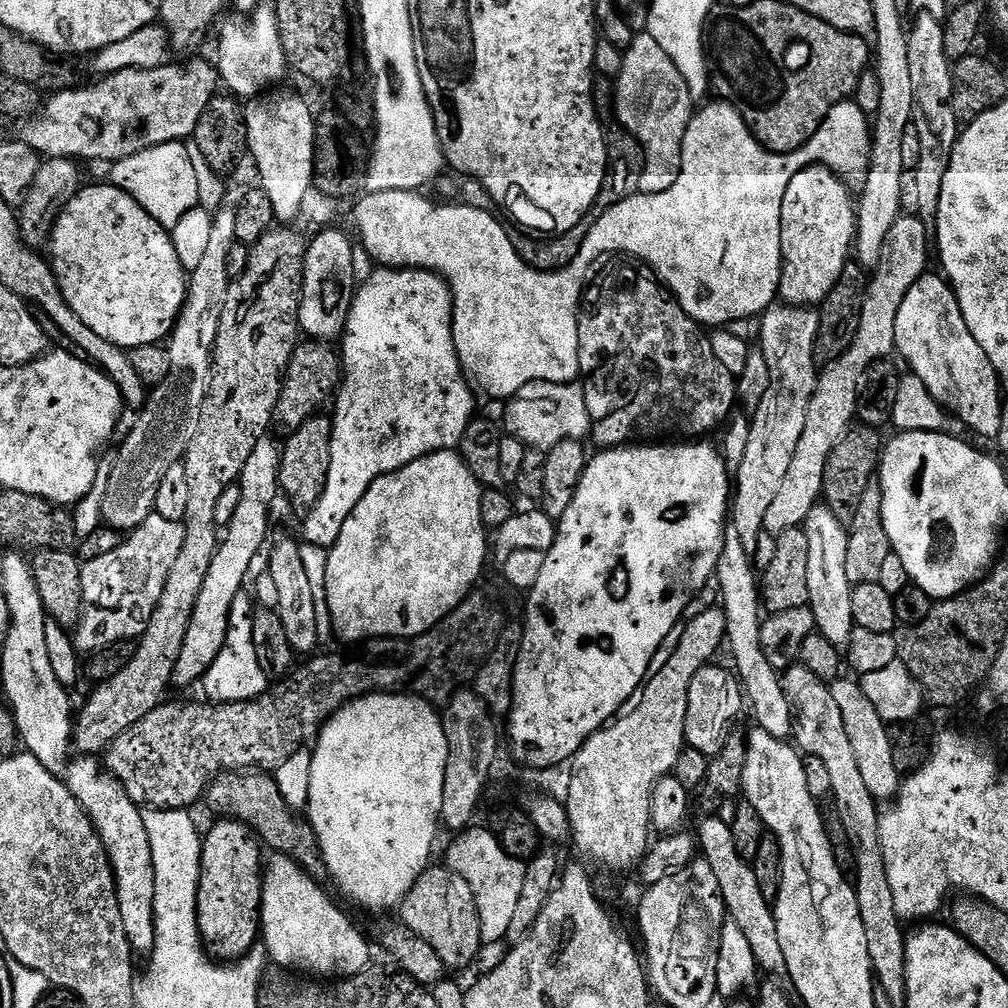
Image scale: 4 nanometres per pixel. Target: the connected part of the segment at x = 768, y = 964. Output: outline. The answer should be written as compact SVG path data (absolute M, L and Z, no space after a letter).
M716 814L708 817L700 824L698 831L698 848L702 858L710 862L710 870L714 870L714 878L718 878L720 896L724 899L724 908L730 919L740 927L743 936L750 942L750 950L754 950L757 969L761 973L769 972L776 982L788 980L786 954L782 954L782 946L778 943L778 926L773 905L764 897L764 888L756 877L753 865L738 854L738 846L734 846L732 826L719 820Z

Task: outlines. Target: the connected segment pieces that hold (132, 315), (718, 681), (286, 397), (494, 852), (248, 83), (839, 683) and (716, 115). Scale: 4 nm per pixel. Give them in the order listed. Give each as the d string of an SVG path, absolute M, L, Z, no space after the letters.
M111 182L92 184L89 188L81 187L76 196L70 198L69 204L61 209L56 217L56 224L51 231L51 246L50 267L52 273L56 275L58 286L66 298L66 302L70 302L70 308L74 310L74 314L78 314L78 318L82 318L82 322L86 322L86 326L90 326L90 330L94 330L94 334L99 334L101 338L106 338L106 342L114 342L119 348L125 350L144 347L147 344L159 345L171 337L176 320L180 317L180 311L184 309L184 300L188 297L188 276L182 262L178 262L178 254L174 251L174 242L169 229L163 228L154 218L150 218L150 214L146 214L146 210L142 210L142 206L138 206L138 202L134 202L134 198L130 198L130 194L118 190Z
M709 666L694 674L694 682L690 682L690 694L684 719L684 739L687 747L698 750L710 758L717 756L726 746L728 737L733 735L732 723L740 716L740 707L745 707L746 697L742 685L731 671Z
M311 338L301 339L290 358L284 372L284 385L276 403L275 427L285 428L285 433L292 433L302 426L310 417L321 411L320 403L329 396L335 397L338 392L338 377L342 372L342 356L332 349L331 343Z
M469 827L453 839L456 841L448 848L448 860L446 860L446 864L453 872L456 872L462 878L466 878L466 882L474 894L478 918L480 919L481 941L485 945L496 944L499 940L503 941L510 930L510 921L514 918L514 909L518 906L518 898L522 894L525 865L514 857L508 856L506 850L502 850L500 843L492 837L491 832L483 827L480 827L481 829L476 827Z
M261 3L255 12L247 18L228 20L220 32L220 60L218 76L229 93L236 98L257 97L269 89L284 76L284 68L289 67L284 56L282 38L276 21L276 10L271 3Z
M837 678L831 681L830 687L834 694L834 703L842 713L842 723L846 726L846 735L850 738L850 746L854 750L854 758L858 762L858 770L862 772L862 779L866 781L866 790L878 802L891 801L899 793L902 783L902 773L894 766L894 757L890 750L890 734L888 725L874 710L870 698L862 690L862 686L855 679L844 680Z
M846 99L822 122L819 128L811 138L802 145L798 150L781 154L770 152L762 147L752 136L752 131L746 126L746 122L740 117L740 111L732 104L715 102L716 104L705 103L704 109L697 111L688 124L686 138L684 139L684 153L682 154L682 166L678 174L678 182L670 186L657 196L645 197L637 194L618 202L610 210L599 213L596 216L594 226L590 234L586 234L586 242L582 242L582 250L578 250L578 258L570 262L565 268L559 268L557 272L538 272L529 266L512 245L512 238L509 229L504 229L495 219L497 218L491 212L483 212L477 208L472 208L469 204L463 202L444 202L441 208L436 208L432 200L427 200L419 191L390 190L389 192L372 193L361 195L355 201L356 204L356 228L360 231L359 243L369 252L373 261L377 265L386 268L426 268L435 270L444 277L444 280L450 286L452 291L452 332L456 335L459 347L472 348L472 372L476 375L475 383L485 388L492 396L504 396L511 398L515 396L522 386L526 386L535 380L545 380L555 384L570 384L577 379L576 375L580 372L580 356L582 349L580 346L580 317L582 315L582 297L586 292L586 283L584 279L588 276L588 267L595 262L599 256L604 256L607 252L625 252L625 257L635 258L643 262L656 273L657 277L666 285L669 292L675 296L677 302L690 314L690 318L695 320L701 326L716 324L712 326L732 326L735 320L748 320L751 316L759 317L768 311L777 299L780 291L780 239L782 238L782 198L786 198L786 186L790 186L790 178L798 174L804 168L809 168L811 164L823 164L825 168L835 172L845 184L849 186L860 186L868 179L868 167L870 166L870 154L872 153L872 129L870 127L869 113L861 110L851 99Z

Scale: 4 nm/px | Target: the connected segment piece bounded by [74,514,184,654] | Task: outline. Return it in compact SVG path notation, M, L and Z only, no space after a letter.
M155 514L148 516L142 526L132 529L118 550L105 554L103 558L87 561L82 567L82 602L80 622L74 629L74 643L80 654L91 654L108 648L112 644L132 642L141 636L154 614L154 606L158 606L158 598L162 598L162 586L166 586L166 574L170 574L170 566L182 554L182 538L184 525L178 521L170 521Z

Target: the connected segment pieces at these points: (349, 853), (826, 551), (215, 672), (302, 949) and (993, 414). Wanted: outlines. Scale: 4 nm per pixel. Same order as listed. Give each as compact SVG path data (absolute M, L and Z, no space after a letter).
M374 692L367 696L360 696L357 700L339 708L334 715L325 722L320 735L314 741L311 749L312 765L310 766L310 798L306 809L306 819L316 831L316 841L320 844L320 855L324 858L324 865L328 868L331 883L340 887L340 892L348 900L353 900L360 908L368 912L388 912L399 909L400 903L410 894L414 882L429 867L432 847L436 844L436 831L441 831L442 821L442 786L446 778L446 758L448 757L448 743L446 730L441 713L428 701L418 696L407 694L393 694L391 692Z
M817 506L810 510L806 522L802 525L806 539L810 541L809 571L806 587L810 589L807 607L812 609L816 619L816 632L826 638L826 642L834 642L834 646L843 649L850 642L852 630L856 627L854 622L854 606L852 605L852 589L854 587L846 578L846 546L848 545L848 528L845 521L837 516L826 506Z
M241 594L234 598L234 602L230 606L226 642L222 646L218 658L214 658L210 670L204 675L202 681L204 692L208 695L205 697L209 701L218 704L233 704L239 700L253 700L256 696L268 691L270 680L264 675L258 664L258 658L255 657L253 635L251 634L253 613L254 600L251 595Z
M279 854L271 858L262 872L264 889L260 903L262 944L269 961L316 978L347 978L367 968L373 959L372 952L363 934L352 925L351 918L296 861Z
M926 274L910 286L910 294L902 302L902 310L898 310L898 322L894 322L895 351L909 364L911 375L922 378L926 390L953 416L964 423L969 433L977 432L980 436L999 437L1002 430L1002 414L1006 411L1006 404L1000 401L1000 387L1002 381L996 375L990 358L986 358L986 350L978 346L974 334L966 326L966 318L956 301L956 294L951 284L943 275Z

